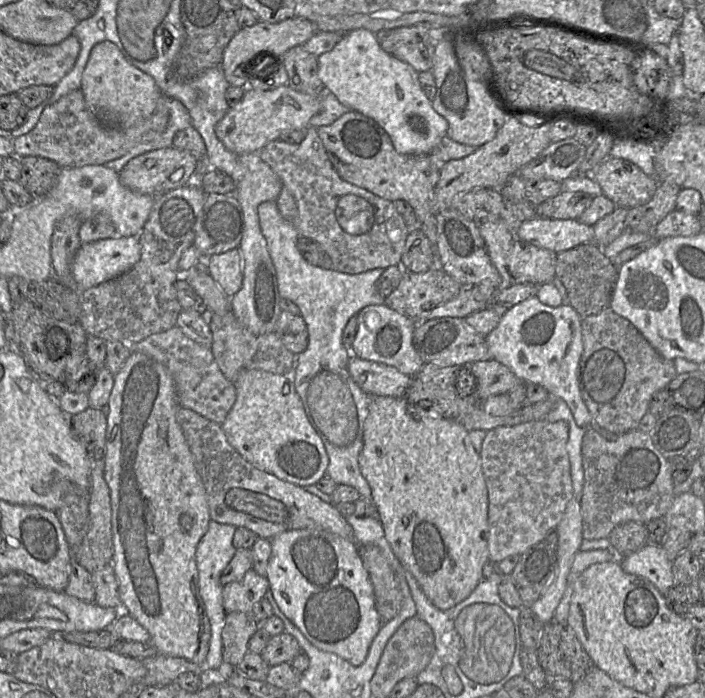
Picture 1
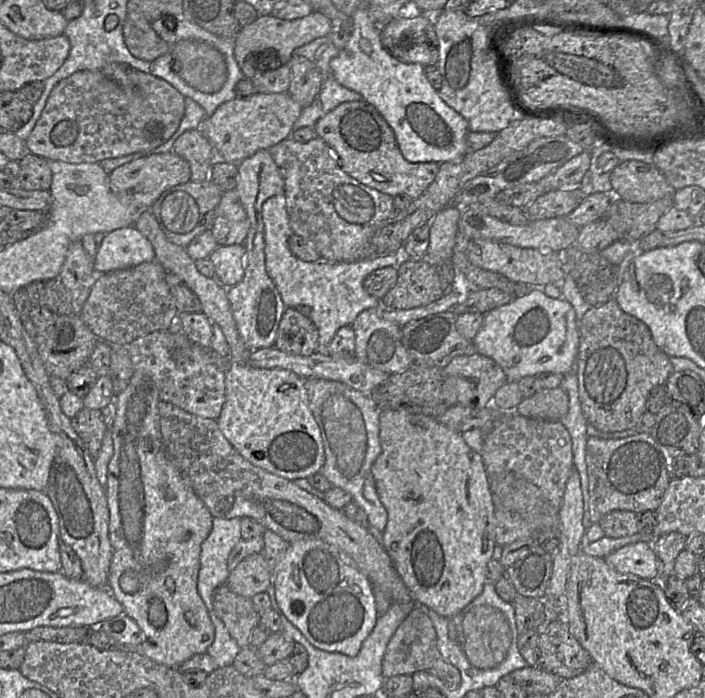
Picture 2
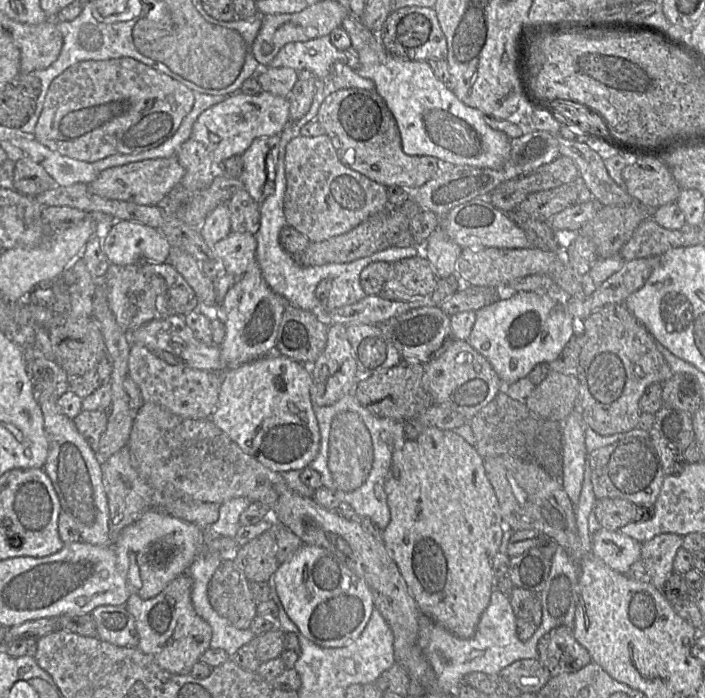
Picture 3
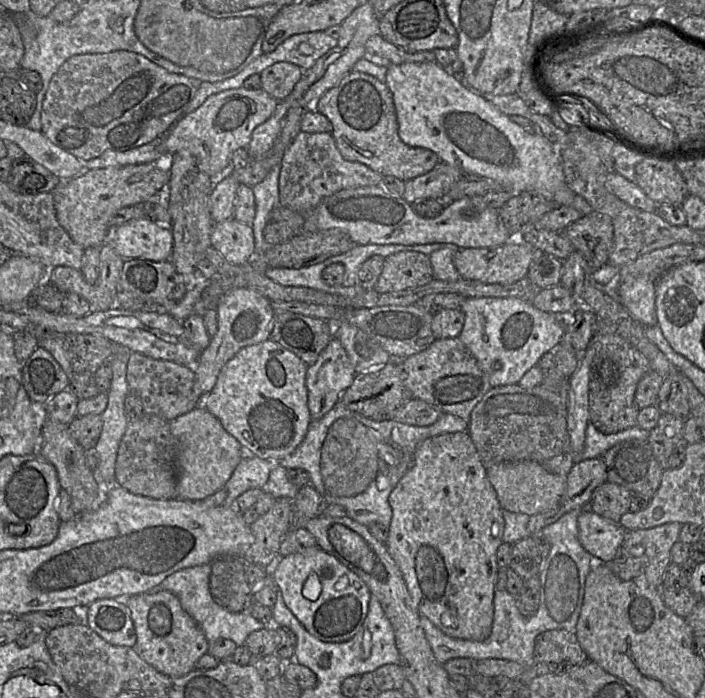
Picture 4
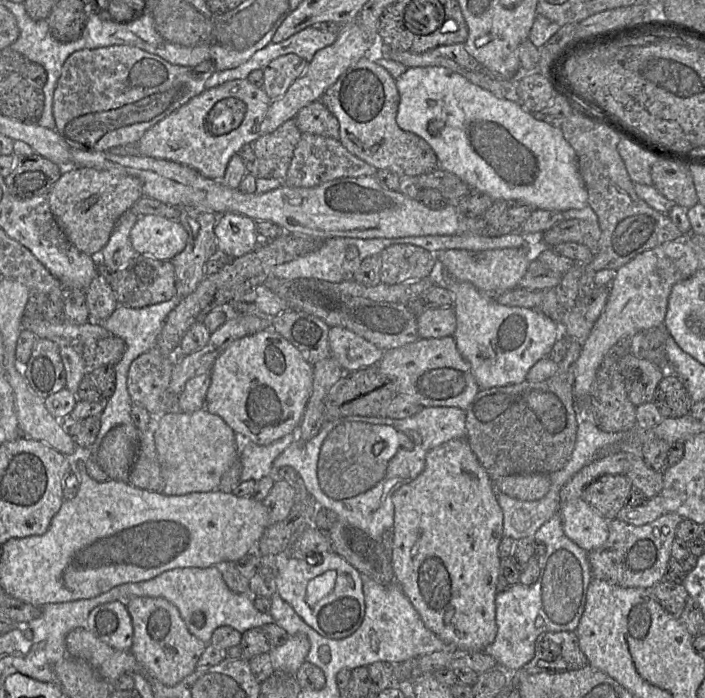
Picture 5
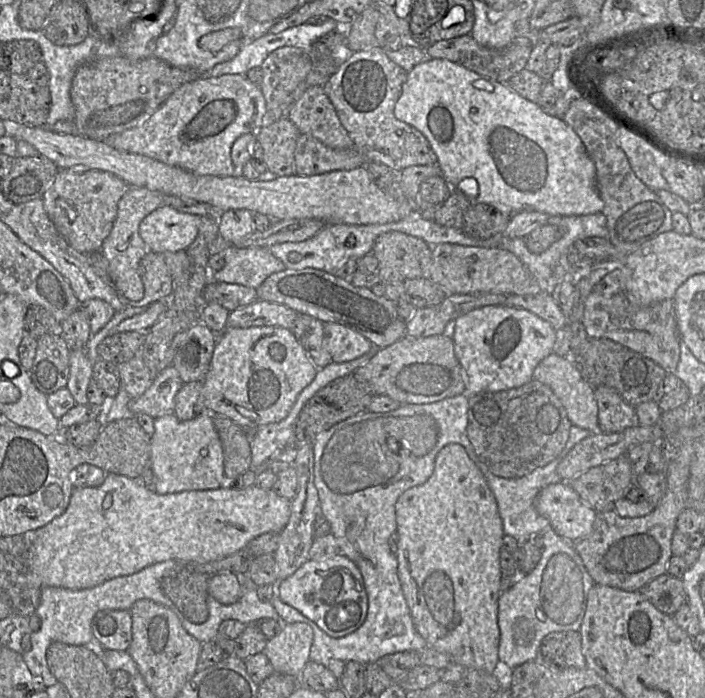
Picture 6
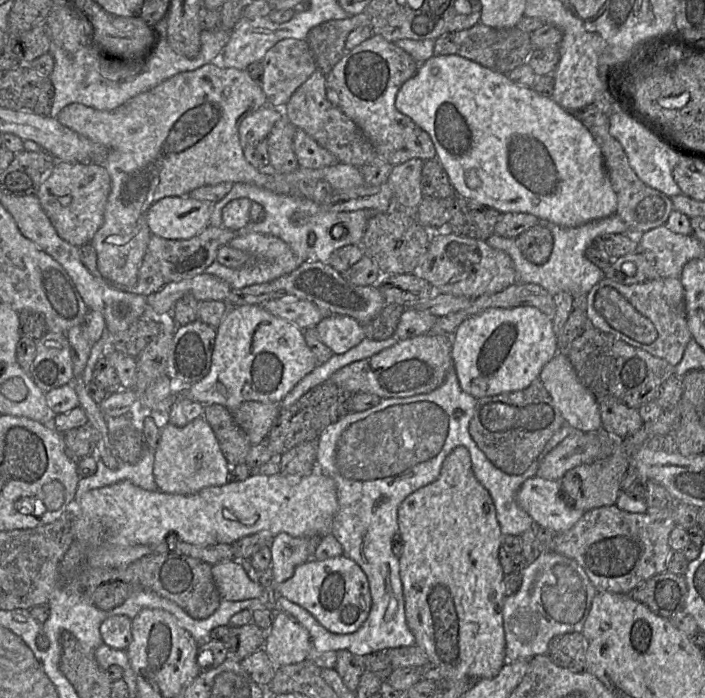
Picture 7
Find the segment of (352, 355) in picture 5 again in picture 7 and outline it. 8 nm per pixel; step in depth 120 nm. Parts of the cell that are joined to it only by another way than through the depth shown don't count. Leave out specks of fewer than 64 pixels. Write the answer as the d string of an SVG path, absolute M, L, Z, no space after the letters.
M326 316L315 329L320 341L334 354L347 352L365 338L362 325L348 316Z

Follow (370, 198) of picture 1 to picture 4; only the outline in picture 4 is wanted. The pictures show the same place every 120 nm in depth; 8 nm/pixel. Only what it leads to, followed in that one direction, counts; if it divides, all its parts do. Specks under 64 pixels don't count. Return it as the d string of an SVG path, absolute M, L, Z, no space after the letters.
M300 131L286 149L279 178L280 205L309 215L327 196L344 189L382 185L382 176L360 162L346 160L331 133Z

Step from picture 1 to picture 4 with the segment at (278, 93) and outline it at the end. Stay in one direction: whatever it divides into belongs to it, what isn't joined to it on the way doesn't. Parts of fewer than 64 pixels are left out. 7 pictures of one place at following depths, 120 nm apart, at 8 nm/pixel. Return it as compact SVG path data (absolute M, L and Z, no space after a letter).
M244 87L228 89L211 95L195 111L180 117L163 137L163 149L173 155L180 150L189 151L198 161L201 169L213 178L218 178L230 169L232 153L239 148L246 148L253 130L268 120L274 113L278 100L264 89L248 90Z

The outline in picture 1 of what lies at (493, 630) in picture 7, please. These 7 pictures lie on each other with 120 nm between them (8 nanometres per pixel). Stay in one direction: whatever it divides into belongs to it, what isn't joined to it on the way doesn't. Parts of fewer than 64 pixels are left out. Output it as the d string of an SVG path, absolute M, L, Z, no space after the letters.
M370 396L363 430L363 448L358 462L362 475L370 485L372 502L377 508L377 518L384 528L387 541L404 568L415 577L426 597L441 610L448 610L466 599L482 580L483 566L489 561L488 490L480 454L474 449L469 432L460 421L434 415L422 407L409 403L404 397Z

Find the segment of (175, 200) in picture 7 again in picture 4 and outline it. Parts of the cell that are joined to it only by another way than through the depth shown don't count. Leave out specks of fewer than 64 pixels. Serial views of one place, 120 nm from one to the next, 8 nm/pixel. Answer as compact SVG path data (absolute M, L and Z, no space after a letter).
M144 217L130 220L112 230L109 241L123 259L168 261L174 240L171 226Z

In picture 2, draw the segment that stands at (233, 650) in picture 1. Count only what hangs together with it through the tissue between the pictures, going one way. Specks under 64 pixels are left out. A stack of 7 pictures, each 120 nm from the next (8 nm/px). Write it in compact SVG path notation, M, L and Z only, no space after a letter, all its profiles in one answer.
M225 583L213 591L212 602L214 612L238 646L251 646L250 635L260 623L260 614L254 609L251 599L232 592Z

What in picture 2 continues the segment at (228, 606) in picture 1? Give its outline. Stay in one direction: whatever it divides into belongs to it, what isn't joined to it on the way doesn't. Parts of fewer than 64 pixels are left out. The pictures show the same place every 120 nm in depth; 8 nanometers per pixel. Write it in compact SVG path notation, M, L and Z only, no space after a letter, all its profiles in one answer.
M256 553L246 557L229 571L227 586L232 592L251 599L267 590L271 584L271 575L261 553Z

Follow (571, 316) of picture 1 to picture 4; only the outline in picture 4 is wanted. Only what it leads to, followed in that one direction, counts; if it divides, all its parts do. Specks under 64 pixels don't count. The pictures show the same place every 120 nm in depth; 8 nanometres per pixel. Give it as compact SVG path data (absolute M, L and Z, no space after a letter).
M471 297L464 300L460 309L465 315L465 322L458 338L476 358L492 388L518 383L546 352L556 349L566 332L555 315L537 309L526 298Z

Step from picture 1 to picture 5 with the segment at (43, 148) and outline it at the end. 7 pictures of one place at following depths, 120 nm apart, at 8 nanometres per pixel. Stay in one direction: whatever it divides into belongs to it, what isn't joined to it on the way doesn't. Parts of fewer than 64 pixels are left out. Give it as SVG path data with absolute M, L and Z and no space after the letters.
M113 45L96 49L83 49L76 51L72 53L64 62L61 75L54 90L53 116L55 120L55 130L70 148L80 149L83 151L108 151L111 147L115 146L137 144L139 139L149 128L175 112L190 99L203 92L205 90L205 83L207 79L213 74L214 71L215 65L211 60L203 61L195 67L180 66L171 64L155 54L151 54L142 49L128 45Z

